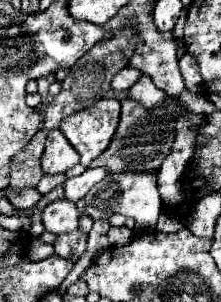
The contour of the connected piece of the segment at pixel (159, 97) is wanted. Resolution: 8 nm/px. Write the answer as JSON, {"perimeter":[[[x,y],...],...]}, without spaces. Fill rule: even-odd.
{"perimeter":[[[143,75],[131,89],[129,89],[129,97],[139,101],[141,105],[147,105],[149,109],[163,105],[163,101],[167,99],[167,95],[161,89],[153,87],[153,81],[149,75]]]}

